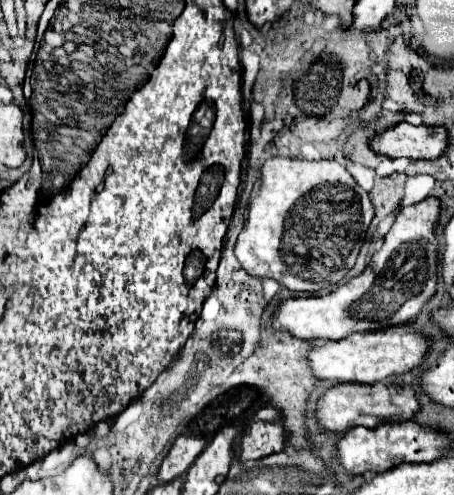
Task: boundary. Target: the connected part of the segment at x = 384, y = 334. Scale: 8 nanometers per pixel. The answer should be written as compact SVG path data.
M394 325L378 331L354 333L340 341L322 341L318 345L312 345L306 361L314 377L318 377L320 381L330 379L340 383L378 383L390 375L406 373L418 367L424 361L428 349L430 343L418 329L414 329L412 325Z

